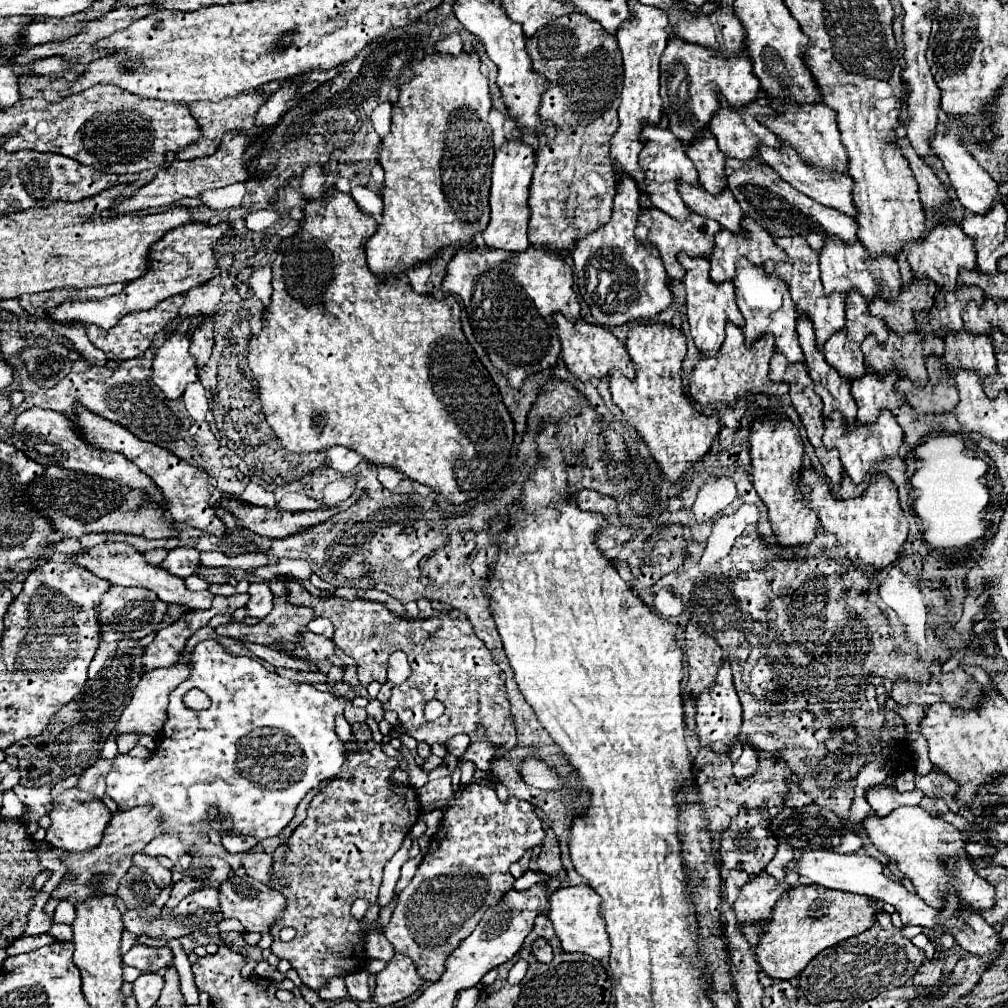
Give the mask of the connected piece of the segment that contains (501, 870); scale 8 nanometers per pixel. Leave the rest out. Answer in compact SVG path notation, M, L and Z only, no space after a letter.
M467 784L463 794L445 810L439 832L431 836L431 844L423 856L423 862L419 864L409 886L401 892L391 922L383 928L383 934L393 944L395 952L409 956L423 980L437 982L445 970L445 960L473 932L483 912L495 906L505 890L513 888L515 878L509 874L509 866L521 860L535 844L541 844L543 838L543 824L535 816L531 802L513 796L499 800L493 788L485 784Z

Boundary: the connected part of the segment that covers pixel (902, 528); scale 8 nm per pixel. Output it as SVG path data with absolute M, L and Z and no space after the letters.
M807 468L801 474L801 484L811 486L813 492L807 498L809 508L813 508L819 514L821 526L839 538L841 548L847 552L847 558L871 564L873 568L885 568L897 560L907 540L907 518L903 516L897 498L897 488L891 478L877 474L869 480L869 486L861 496L849 500L841 500L839 496L831 494L831 484L813 468Z

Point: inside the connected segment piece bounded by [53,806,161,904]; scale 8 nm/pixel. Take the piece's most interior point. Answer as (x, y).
(97, 871)

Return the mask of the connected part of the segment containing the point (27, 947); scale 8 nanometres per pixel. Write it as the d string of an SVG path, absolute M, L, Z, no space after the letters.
M41 934L41 936L25 936L25 938L19 938L17 942L13 942L13 946L7 948L7 954L9 956L17 956L17 954L25 954L25 952L31 952L31 950L37 950L41 946L47 946L47 944L53 944L55 938L51 934Z

